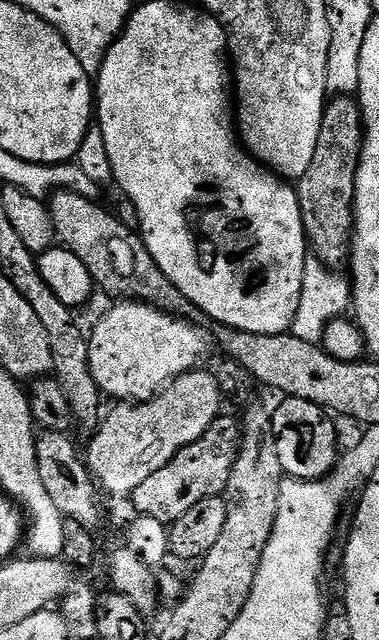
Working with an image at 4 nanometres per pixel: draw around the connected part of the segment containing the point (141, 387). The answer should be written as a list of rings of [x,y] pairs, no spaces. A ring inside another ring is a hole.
[[[113,304],[116,305],[93,326],[92,332],[90,328],[88,336],[88,369],[105,397],[113,396],[116,402],[150,400],[209,355],[207,334],[195,328],[191,319],[163,312],[151,304]]]

